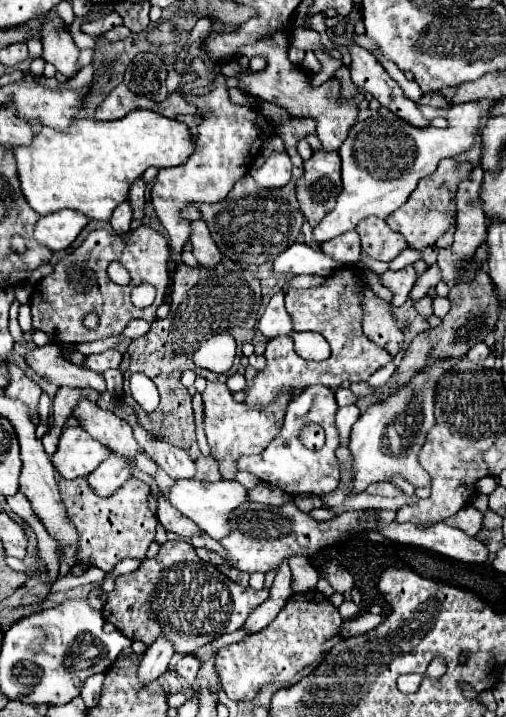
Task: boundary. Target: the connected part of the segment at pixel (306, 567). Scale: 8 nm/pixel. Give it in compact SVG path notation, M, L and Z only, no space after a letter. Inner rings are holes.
M292 557L290 559L290 569L292 569L292 589L298 593L312 591L318 583L318 573L314 567L310 567L310 561L304 557Z

